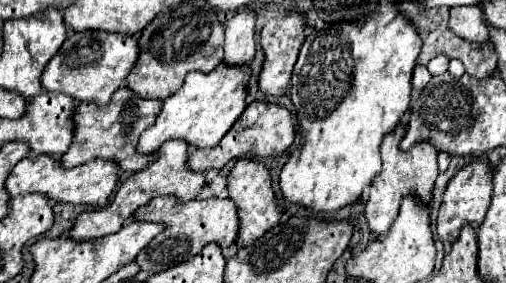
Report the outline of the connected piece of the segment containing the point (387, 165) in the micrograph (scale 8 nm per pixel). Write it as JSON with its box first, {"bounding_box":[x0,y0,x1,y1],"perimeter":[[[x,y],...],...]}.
{"bounding_box":[366,124,438,238],"perimeter":[[[400,124],[400,128],[396,128],[396,132],[390,132],[388,136],[384,136],[384,140],[380,144],[382,170],[376,176],[376,180],[372,180],[368,202],[366,202],[366,220],[368,220],[368,226],[370,226],[374,238],[384,236],[384,232],[388,232],[388,228],[392,226],[392,222],[398,216],[398,206],[406,194],[414,194],[424,200],[432,198],[434,182],[438,176],[438,162],[436,162],[438,152],[426,140],[422,140],[420,144],[414,144],[408,152],[402,152],[400,140],[406,130],[408,130],[408,126]]]}

